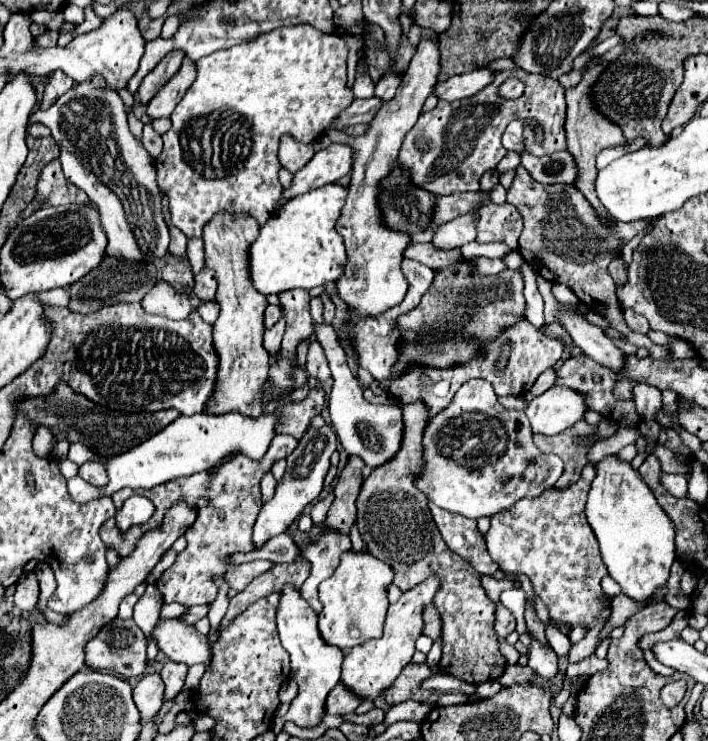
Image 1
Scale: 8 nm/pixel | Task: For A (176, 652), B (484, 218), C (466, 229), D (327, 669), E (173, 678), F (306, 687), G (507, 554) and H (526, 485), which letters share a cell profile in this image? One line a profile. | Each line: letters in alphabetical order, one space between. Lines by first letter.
A
B
C
D F
E
G
H

